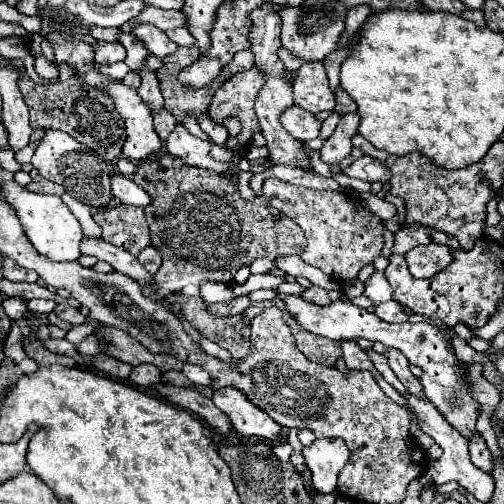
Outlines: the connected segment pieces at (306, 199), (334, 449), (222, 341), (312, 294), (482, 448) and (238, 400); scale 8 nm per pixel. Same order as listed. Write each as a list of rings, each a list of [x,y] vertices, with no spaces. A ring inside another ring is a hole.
[[[281,182],[277,186],[277,208],[285,216],[295,220],[305,232],[307,246],[301,252],[301,258],[307,264],[321,268],[327,276],[333,276],[337,282],[347,282],[357,278],[359,270],[365,264],[373,264],[373,260],[381,254],[385,234],[383,220],[377,214],[363,208],[359,198],[343,192],[313,190],[293,184],[287,184],[285,188]]]
[[[337,438],[315,440],[311,446],[303,448],[305,466],[311,470],[313,484],[319,492],[327,494],[337,488],[337,476],[345,462],[349,460],[349,452],[345,442]]]
[[[169,294],[169,296],[165,298],[165,302],[163,302],[165,308],[169,308],[169,306],[173,306],[173,304],[181,306],[183,316],[185,316],[207,340],[211,340],[211,342],[223,346],[225,350],[229,350],[229,352],[233,354],[233,358],[245,358],[245,356],[251,352],[251,344],[253,344],[253,318],[255,318],[257,314],[261,314],[265,308],[275,306],[275,298],[273,298],[273,300],[259,302],[259,304],[255,304],[255,306],[249,306],[245,312],[241,312],[241,314],[237,314],[237,316],[215,316],[215,314],[211,314],[211,312],[205,310],[207,304],[205,304],[201,298],[187,298],[187,296],[181,296],[181,294]]]
[[[311,286],[309,290],[305,290],[303,298],[309,300],[309,302],[313,302],[313,304],[321,304],[321,306],[327,306],[327,304],[329,304],[327,290],[323,290],[323,288],[319,288],[319,286]]]
[[[481,436],[473,438],[473,442],[469,442],[469,452],[471,452],[471,462],[473,462],[479,470],[483,470],[483,472],[487,472],[487,474],[493,472],[493,456],[491,456],[491,452],[487,450],[485,440],[483,440]]]
[[[219,388],[213,392],[213,404],[231,420],[233,428],[243,436],[259,436],[277,442],[281,438],[281,426],[273,422],[269,414],[259,410],[255,404],[249,402],[249,398],[233,388]]]

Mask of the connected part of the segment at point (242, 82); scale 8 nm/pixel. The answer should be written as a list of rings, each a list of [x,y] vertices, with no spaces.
[[[251,68],[247,72],[235,74],[229,82],[225,82],[217,94],[213,96],[209,116],[213,122],[221,124],[227,116],[237,116],[243,130],[239,136],[229,138],[229,150],[235,156],[243,156],[253,134],[259,132],[259,122],[253,110],[255,98],[263,88],[263,72],[259,68]]]

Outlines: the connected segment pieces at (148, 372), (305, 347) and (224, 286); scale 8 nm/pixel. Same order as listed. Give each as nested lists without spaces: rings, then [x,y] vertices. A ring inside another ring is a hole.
[[[141,364],[141,366],[135,366],[129,374],[129,380],[137,386],[153,386],[157,382],[161,382],[161,372],[157,370],[157,366],[149,366],[149,364]]]
[[[287,314],[287,326],[291,328],[293,332],[293,338],[299,346],[299,350],[311,360],[311,362],[317,362],[317,364],[325,364],[325,366],[337,366],[337,360],[343,356],[343,350],[337,342],[333,340],[327,340],[327,338],[317,338],[315,334],[309,334],[307,330],[301,330],[297,328],[297,324],[289,318]]]
[[[235,280],[201,284],[201,286],[199,286],[201,298],[203,298],[207,304],[215,304],[215,302],[231,302],[231,300],[237,298],[237,296],[233,294],[233,284],[235,284]]]

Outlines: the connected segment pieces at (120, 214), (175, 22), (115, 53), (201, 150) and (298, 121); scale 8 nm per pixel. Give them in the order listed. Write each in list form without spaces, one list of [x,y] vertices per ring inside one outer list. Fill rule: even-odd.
[[[115,202],[115,206],[109,210],[97,210],[93,220],[101,226],[101,238],[105,238],[105,242],[127,248],[127,252],[133,256],[139,256],[143,248],[151,246],[145,212],[137,206]]]
[[[147,6],[137,18],[129,20],[127,26],[121,26],[125,32],[131,32],[133,26],[141,24],[141,22],[149,22],[149,24],[155,24],[157,28],[161,30],[167,30],[167,28],[179,28],[179,26],[187,26],[187,18],[185,14],[179,10],[161,10],[161,8],[155,8],[155,6]]]
[[[95,40],[93,44],[93,60],[97,64],[113,64],[113,62],[121,62],[125,60],[125,48],[119,42],[103,42],[103,40]]]
[[[175,126],[175,130],[171,132],[167,144],[167,152],[175,158],[179,158],[181,162],[185,162],[187,166],[197,166],[197,168],[205,168],[205,170],[213,170],[217,174],[225,174],[229,170],[227,162],[219,162],[211,158],[211,144],[207,140],[201,140],[193,134],[189,134],[189,130],[185,126]]]
[[[291,106],[289,110],[285,110],[285,114],[281,114],[281,124],[299,142],[317,138],[319,130],[321,130],[321,122],[311,112],[307,112],[299,106]]]

